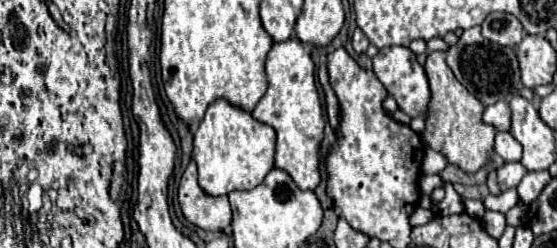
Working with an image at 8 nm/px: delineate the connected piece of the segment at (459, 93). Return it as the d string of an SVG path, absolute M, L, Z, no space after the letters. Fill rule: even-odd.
M433 51L429 53L425 63L425 73L431 85L431 103L429 103L425 139L427 139L427 145L433 151L439 151L441 155L445 155L449 163L461 167L465 173L475 173L493 159L495 155L493 139L497 131L491 125L483 123L481 117L485 107L455 79L453 71L445 63L445 53L447 51Z

